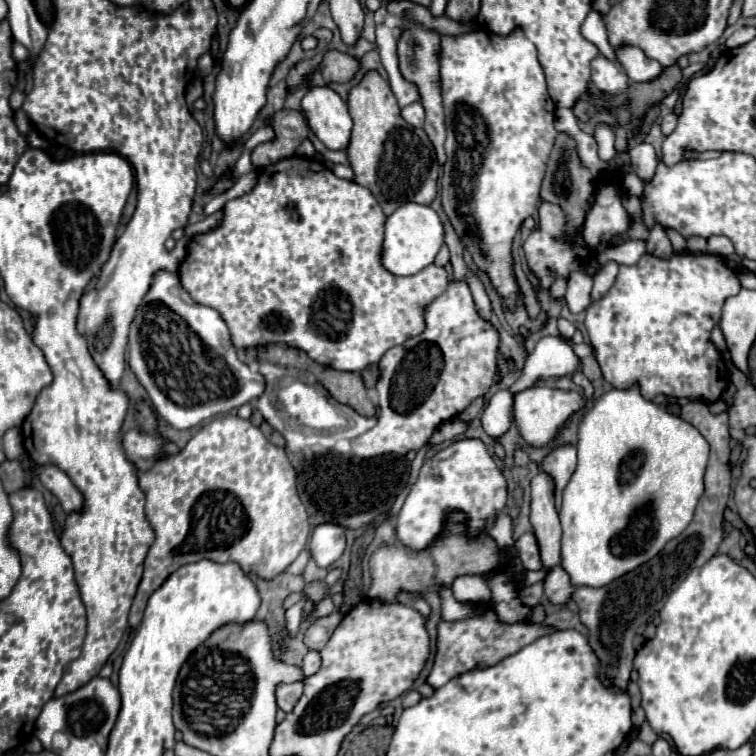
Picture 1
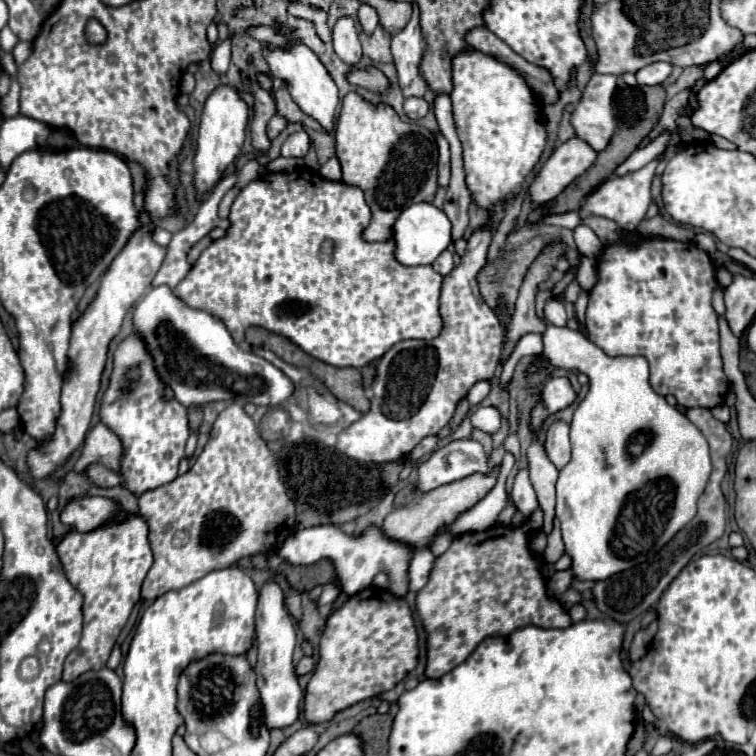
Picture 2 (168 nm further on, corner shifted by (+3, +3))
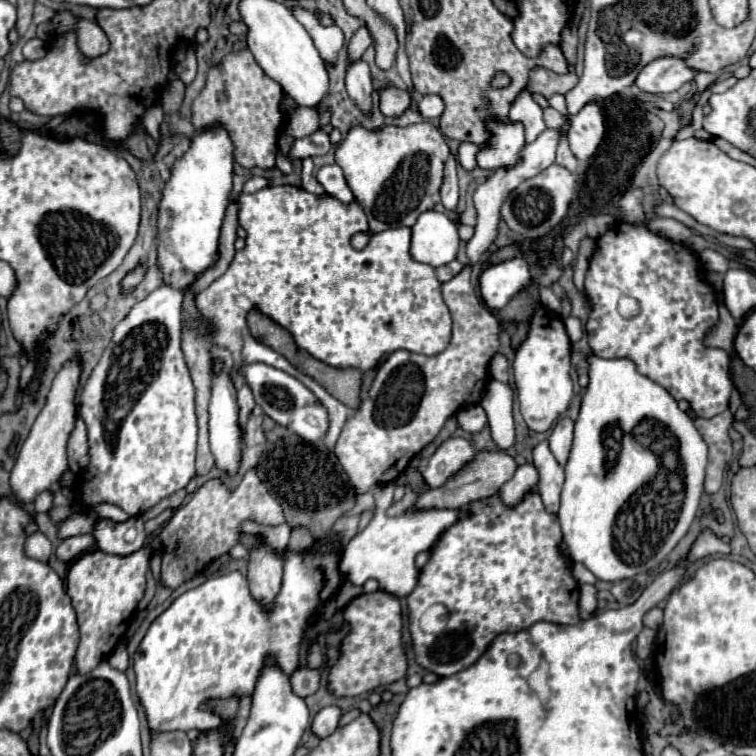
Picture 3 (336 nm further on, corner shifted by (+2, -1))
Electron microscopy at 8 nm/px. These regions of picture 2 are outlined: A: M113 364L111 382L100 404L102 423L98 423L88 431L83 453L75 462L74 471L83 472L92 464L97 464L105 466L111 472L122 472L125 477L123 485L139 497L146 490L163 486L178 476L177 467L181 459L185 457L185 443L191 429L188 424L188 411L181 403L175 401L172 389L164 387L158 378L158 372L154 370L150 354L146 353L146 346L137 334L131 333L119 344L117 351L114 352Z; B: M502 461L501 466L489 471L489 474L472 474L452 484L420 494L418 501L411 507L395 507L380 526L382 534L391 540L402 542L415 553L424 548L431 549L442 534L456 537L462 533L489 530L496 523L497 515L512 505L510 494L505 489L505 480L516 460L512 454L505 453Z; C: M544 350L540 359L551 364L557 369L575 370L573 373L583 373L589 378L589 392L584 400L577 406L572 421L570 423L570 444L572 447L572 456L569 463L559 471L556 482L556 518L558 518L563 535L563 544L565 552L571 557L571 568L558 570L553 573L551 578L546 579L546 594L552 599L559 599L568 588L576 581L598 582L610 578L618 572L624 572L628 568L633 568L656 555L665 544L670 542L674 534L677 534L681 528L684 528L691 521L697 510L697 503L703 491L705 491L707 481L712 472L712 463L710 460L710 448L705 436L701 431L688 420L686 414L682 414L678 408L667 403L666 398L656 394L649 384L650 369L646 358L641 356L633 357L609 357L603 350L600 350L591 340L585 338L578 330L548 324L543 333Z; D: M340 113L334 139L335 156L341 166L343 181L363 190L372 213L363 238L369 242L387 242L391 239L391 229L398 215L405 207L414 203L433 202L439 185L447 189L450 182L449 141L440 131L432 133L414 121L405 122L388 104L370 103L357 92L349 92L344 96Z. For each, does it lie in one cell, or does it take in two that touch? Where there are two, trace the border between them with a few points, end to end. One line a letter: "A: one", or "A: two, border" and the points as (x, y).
A: two, border (102, 423), (122, 443), (123, 457), (120, 461), (120, 471)
B: two, border (498, 469), (495, 483), (479, 501), (464, 511), (447, 528), (448, 533)
C: one
D: two, border (434, 133), (433, 136), (437, 146), (438, 185)

